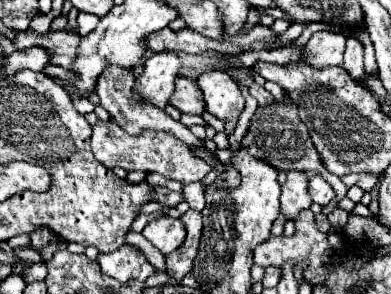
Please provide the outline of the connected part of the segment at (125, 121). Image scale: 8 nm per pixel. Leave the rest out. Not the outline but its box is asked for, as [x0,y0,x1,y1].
[96,66,218,170]

